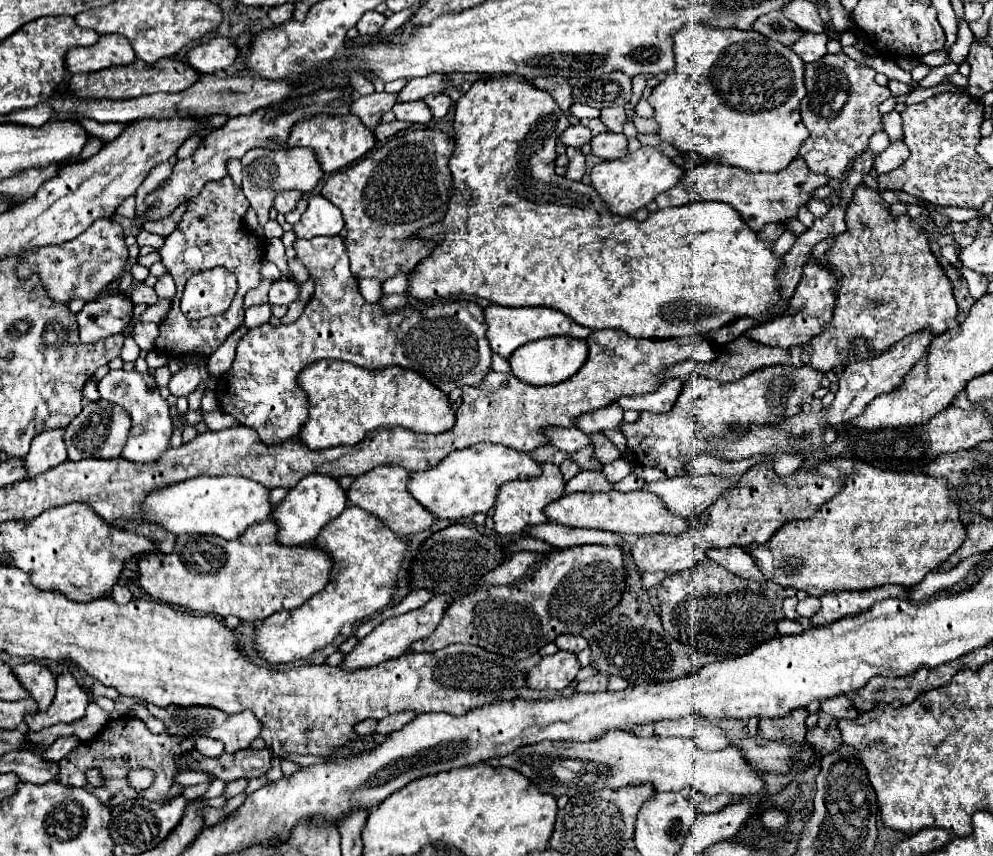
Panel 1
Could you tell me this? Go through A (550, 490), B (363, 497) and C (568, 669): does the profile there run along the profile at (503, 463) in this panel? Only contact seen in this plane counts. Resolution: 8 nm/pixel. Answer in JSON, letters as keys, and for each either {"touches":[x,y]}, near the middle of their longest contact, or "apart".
{"A":{"touches":[516,480]},"B":{"touches":[417,500]},"C":"apart"}

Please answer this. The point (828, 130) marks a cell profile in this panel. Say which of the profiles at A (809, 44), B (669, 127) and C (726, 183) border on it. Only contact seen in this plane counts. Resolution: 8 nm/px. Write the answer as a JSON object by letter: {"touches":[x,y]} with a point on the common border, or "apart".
{"A":{"touches":[816,60]},"B":{"touches":[800,110]},"C":{"touches":[811,169]}}

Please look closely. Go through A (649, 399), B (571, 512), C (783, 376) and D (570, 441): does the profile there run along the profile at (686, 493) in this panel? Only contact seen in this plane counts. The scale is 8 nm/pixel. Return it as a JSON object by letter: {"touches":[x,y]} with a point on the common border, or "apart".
{"A":"apart","B":{"touches":[664,504]},"C":{"touches":[676,475]},"D":"apart"}

